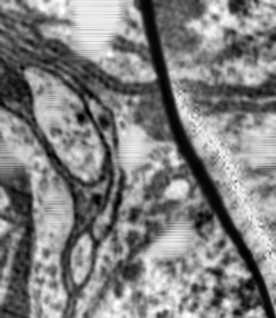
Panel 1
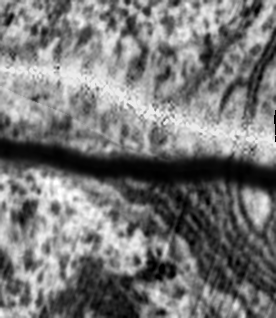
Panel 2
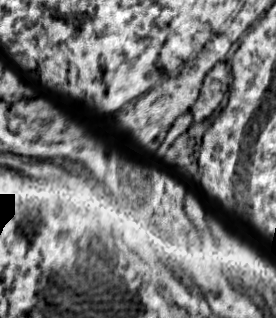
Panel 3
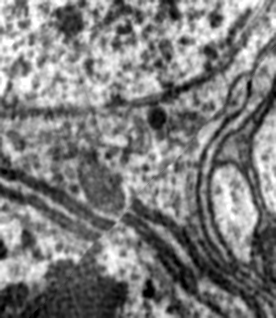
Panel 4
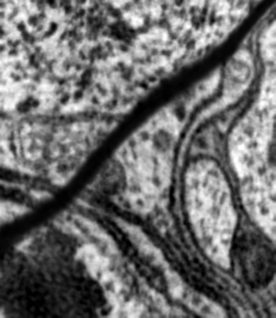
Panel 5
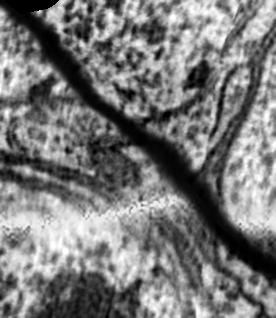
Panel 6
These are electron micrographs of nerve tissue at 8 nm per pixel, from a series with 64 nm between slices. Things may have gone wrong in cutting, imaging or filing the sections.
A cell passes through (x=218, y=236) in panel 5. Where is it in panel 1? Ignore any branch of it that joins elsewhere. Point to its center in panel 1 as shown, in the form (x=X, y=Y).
(x=61, y=115)

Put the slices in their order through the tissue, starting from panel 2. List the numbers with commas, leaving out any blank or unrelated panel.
2, 6, 4, 5, 3, 1

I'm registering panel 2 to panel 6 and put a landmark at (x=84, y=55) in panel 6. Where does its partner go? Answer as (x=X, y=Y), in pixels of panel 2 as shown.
(x=92, y=15)

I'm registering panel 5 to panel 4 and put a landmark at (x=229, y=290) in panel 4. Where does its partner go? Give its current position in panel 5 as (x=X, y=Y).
(x=207, y=289)

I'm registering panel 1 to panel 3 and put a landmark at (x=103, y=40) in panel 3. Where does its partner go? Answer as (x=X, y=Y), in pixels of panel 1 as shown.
(x=190, y=284)

